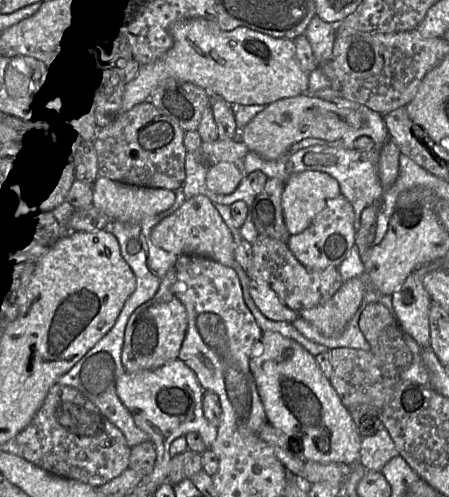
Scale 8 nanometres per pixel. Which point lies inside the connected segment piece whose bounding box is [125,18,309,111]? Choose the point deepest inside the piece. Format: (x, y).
(244, 67)

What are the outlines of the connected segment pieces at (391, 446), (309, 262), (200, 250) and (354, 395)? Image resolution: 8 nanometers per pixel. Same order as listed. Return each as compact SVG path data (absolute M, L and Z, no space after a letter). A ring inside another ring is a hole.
M382 425L374 435L362 438L359 462L367 471L382 471L384 465L399 454L390 433Z
M340 194L328 200L325 208L316 215L311 225L302 233L291 235L288 247L295 258L312 270L338 268L355 246L354 210L351 203Z
M203 194L184 201L173 214L159 222L152 229L150 241L154 246L176 256L207 257L227 267L232 267L235 263L233 235L214 204Z
M368 304L361 313L359 327L370 349L339 347L329 350L332 365L330 382L348 410L358 405L382 409L388 403L402 373L411 365L413 355L395 314L384 304Z

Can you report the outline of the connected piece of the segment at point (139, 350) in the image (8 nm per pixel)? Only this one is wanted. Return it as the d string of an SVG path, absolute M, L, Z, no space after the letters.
M173 267L165 275L155 296L129 317L121 354L126 372L156 369L178 358L187 329L187 314L184 305L173 293L175 280L176 269Z

